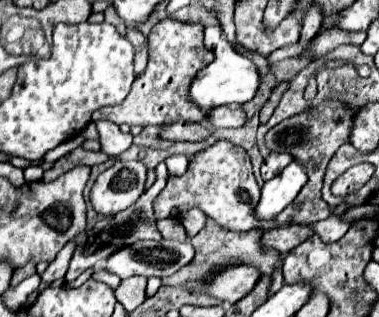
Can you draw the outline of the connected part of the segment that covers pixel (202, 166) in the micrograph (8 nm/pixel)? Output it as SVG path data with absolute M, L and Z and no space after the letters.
M216 142L208 150L202 150L190 160L190 168L184 176L169 176L166 188L154 200L154 212L158 220L176 216L182 208L200 208L206 216L214 218L220 226L230 230L272 230L278 228L276 220L260 220L254 210L260 200L260 186L252 174L250 158L244 148L230 142Z

